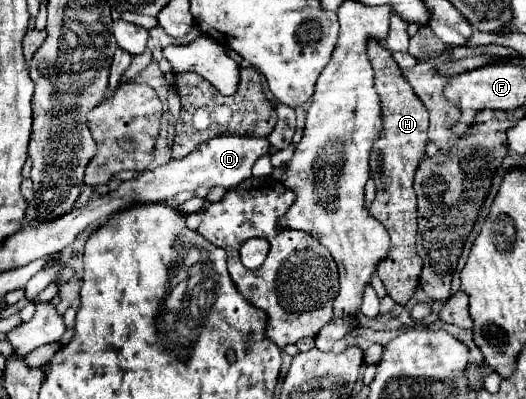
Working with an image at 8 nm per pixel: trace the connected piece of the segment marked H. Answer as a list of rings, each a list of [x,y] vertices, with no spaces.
[[[370,40],[368,56],[374,68],[374,86],[380,96],[382,106],[382,130],[378,140],[370,152],[370,168],[382,168],[372,172],[374,182],[378,184],[376,200],[370,204],[370,214],[382,222],[392,238],[390,256],[378,266],[376,276],[384,282],[388,296],[406,306],[414,296],[422,272],[422,260],[416,252],[417,237],[417,196],[414,196],[414,172],[426,154],[426,140],[428,140],[428,112],[420,98],[414,94],[412,86],[404,80],[400,66],[394,62],[392,52],[384,48],[380,42]]]

